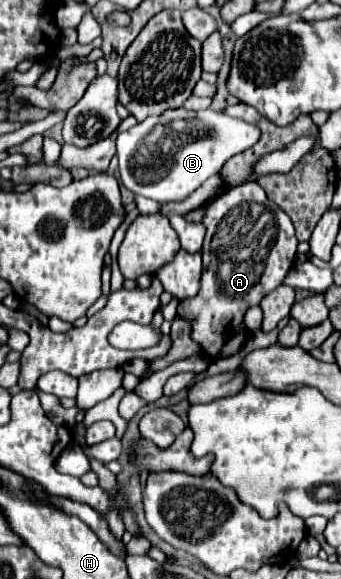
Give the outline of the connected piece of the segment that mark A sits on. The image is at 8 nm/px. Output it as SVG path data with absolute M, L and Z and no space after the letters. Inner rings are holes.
M254 182L242 184L226 192L226 196L218 198L206 210L202 224L206 226L206 238L202 248L202 288L198 296L182 300L182 306L198 304L198 324L194 322L192 336L202 346L202 352L210 358L228 358L236 354L248 338L248 330L242 322L244 312L250 306L260 304L262 296L266 296L284 282L296 258L298 242L288 214L282 208L278 208L272 200L268 200L266 192ZM238 252L242 252L240 258Z

